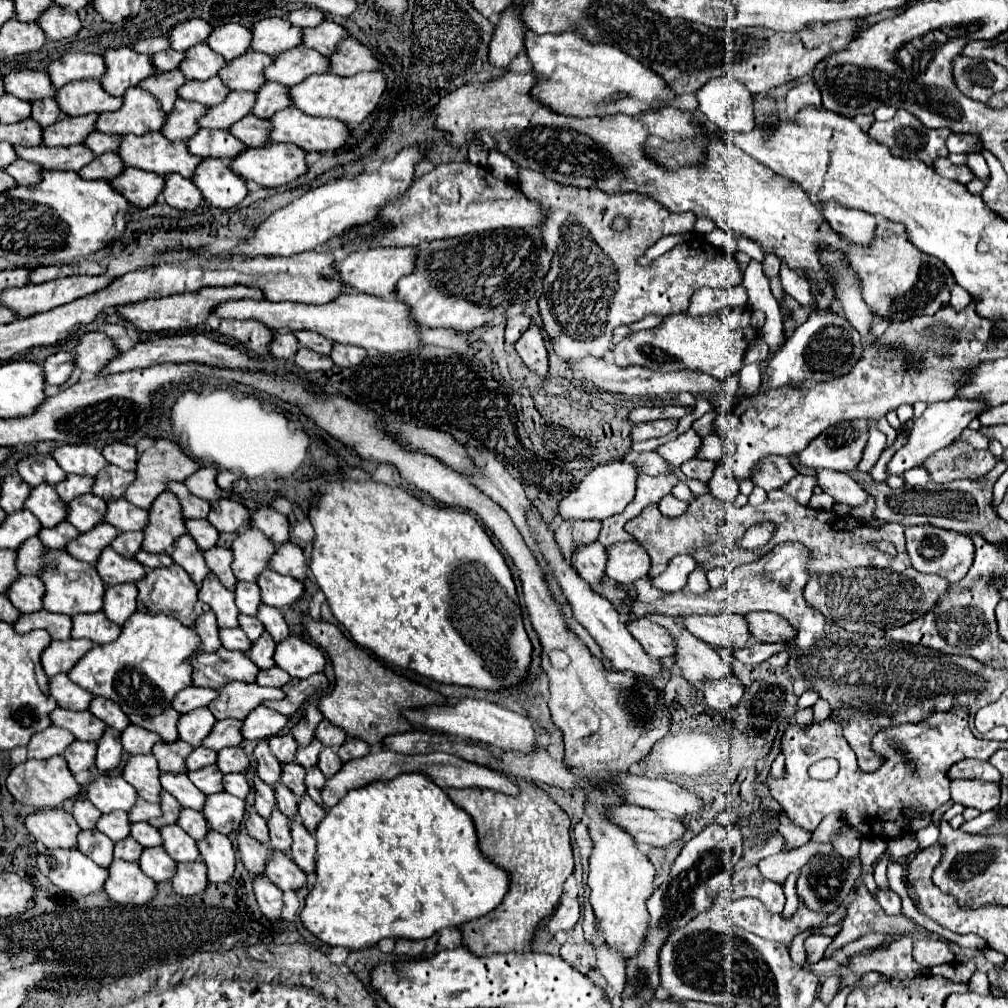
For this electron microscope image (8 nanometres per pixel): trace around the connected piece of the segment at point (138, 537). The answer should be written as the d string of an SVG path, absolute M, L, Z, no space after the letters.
M144 532L138 534L118 534L118 538L114 540L114 550L118 554L122 554L124 558L134 558L136 552L142 550L142 540L144 540Z

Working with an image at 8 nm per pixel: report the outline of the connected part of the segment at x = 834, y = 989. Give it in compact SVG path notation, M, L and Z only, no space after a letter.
M834 974L830 978L826 978L818 990L818 1000L824 1002L824 1004L830 1004L830 1000L838 994L838 990L842 988L842 976L840 974Z

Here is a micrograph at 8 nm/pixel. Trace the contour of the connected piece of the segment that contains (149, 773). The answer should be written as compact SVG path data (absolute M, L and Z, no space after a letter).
M152 754L130 756L122 776L126 782L130 782L138 790L140 798L148 802L160 802L160 792L162 792L160 768Z

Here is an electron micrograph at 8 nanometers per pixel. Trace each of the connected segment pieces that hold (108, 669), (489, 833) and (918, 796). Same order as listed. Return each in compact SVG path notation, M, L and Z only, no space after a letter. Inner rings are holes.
M132 614L122 628L116 642L106 646L94 646L68 678L92 692L94 696L116 702L126 714L158 716L172 706L172 700L180 690L192 686L192 664L188 662L200 652L200 638L192 628L182 626L178 620L158 614Z
M526 780L512 782L520 788L520 794L516 796L484 788L446 790L456 806L472 816L482 852L510 872L510 890L502 904L490 914L460 926L464 932L464 946L482 956L524 950L530 944L538 922L556 910L562 884L574 870L570 820L566 812L540 786Z
M964 708L958 710L950 710L950 712L936 712L932 714L932 718L928 718L926 722L916 724L914 728L906 728L902 730L902 726L894 726L894 728L886 728L880 730L874 738L874 750L878 750L878 754L882 754L886 758L886 762L882 764L882 768L878 772L866 774L860 768L856 768L856 758L852 748L848 746L848 742L842 738L842 730L838 730L838 726L834 726L834 722L826 720L824 724L812 724L808 730L800 730L794 722L790 722L788 730L784 732L782 738L782 752L786 756L786 774L784 778L772 778L772 774L766 780L766 786L770 788L772 798L784 806L786 814L790 816L790 820L806 830L814 830L824 816L828 816L830 812L842 812L846 814L844 818L848 820L848 824L852 824L858 832L862 834L872 834L872 836L884 836L888 834L890 838L900 836L906 830L920 830L924 826L930 824L930 816L932 812L946 804L950 800L950 792L948 792L948 778L946 778L946 770L962 760L962 758L978 758L978 760L988 760L1002 744L994 744L992 740L982 740L976 738L970 728L968 728L968 714ZM822 758L836 758L840 764L838 774L832 780L814 780L808 776L808 768L822 760ZM912 806L924 806L926 812L920 814L910 814L908 810Z

